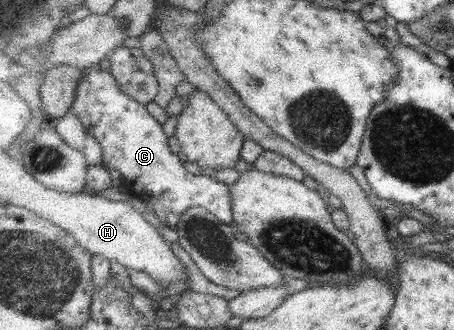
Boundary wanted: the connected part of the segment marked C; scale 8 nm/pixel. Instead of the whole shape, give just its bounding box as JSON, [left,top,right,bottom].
[71,68,233,228]

